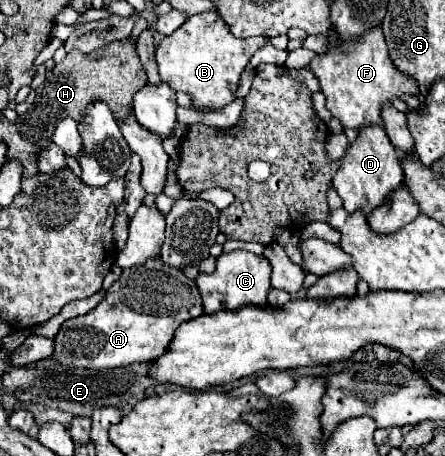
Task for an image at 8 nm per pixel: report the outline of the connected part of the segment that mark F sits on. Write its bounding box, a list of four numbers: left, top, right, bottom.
[309,26,419,130]

